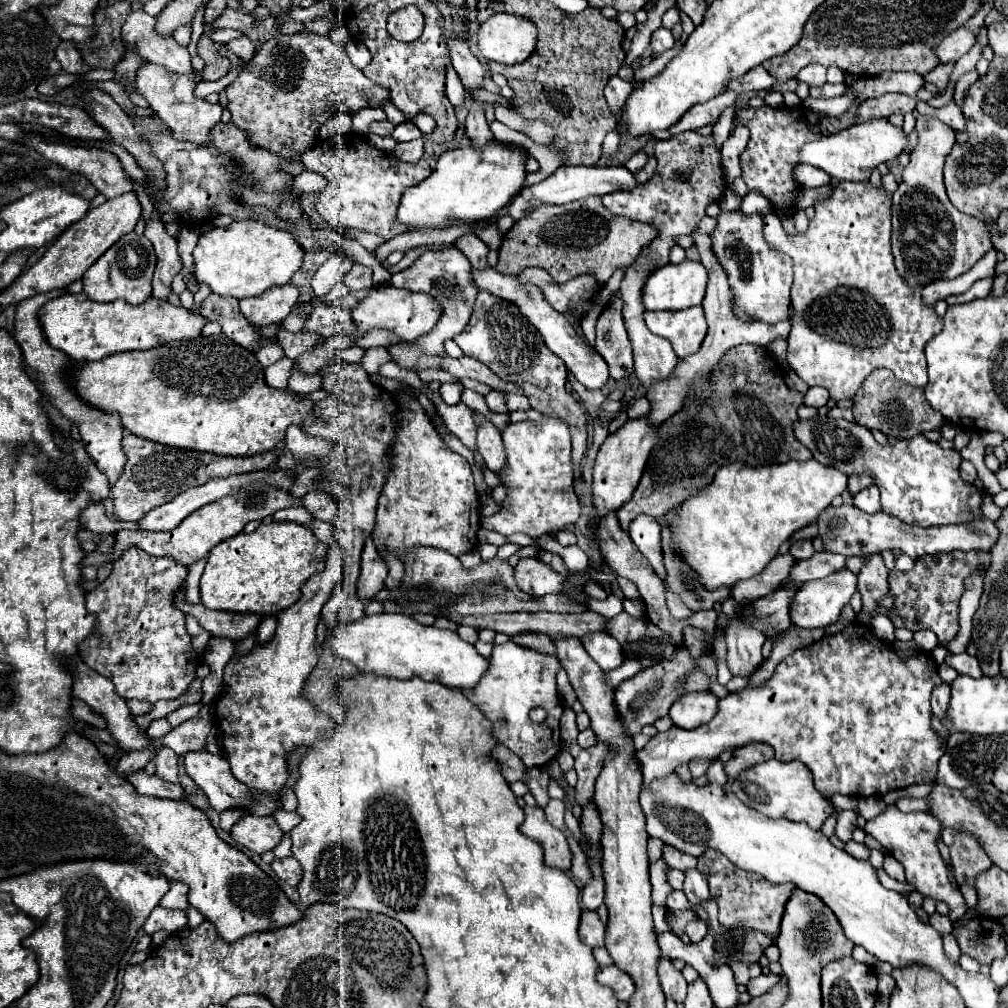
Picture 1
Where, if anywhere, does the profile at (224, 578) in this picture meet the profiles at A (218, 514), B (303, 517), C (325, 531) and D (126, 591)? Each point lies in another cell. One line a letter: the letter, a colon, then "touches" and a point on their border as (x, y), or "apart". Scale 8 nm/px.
A: touches (220, 542)
B: touches (289, 521)
C: touches (317, 537)
D: apart

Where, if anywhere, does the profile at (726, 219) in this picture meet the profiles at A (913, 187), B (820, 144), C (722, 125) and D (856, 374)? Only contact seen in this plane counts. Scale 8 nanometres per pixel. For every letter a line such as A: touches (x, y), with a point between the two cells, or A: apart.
A: apart
B: apart
C: apart
D: touches (786, 255)

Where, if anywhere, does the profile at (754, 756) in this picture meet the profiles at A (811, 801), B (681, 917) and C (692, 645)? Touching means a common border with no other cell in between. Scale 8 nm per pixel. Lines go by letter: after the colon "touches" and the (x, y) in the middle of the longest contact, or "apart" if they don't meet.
A: touches (750, 766)
B: apart
C: apart

